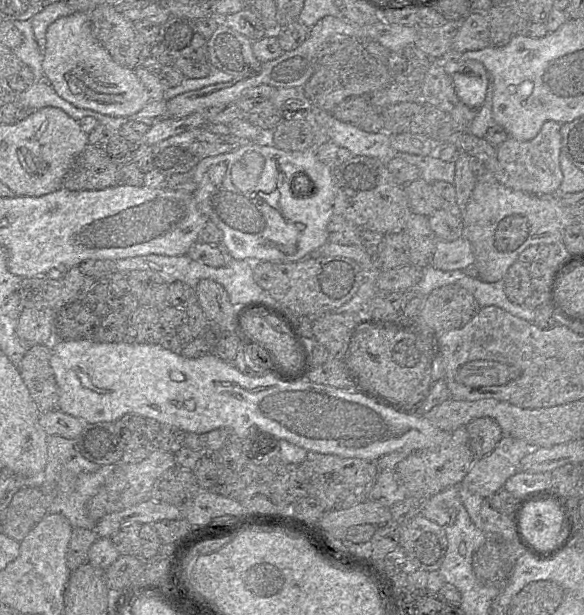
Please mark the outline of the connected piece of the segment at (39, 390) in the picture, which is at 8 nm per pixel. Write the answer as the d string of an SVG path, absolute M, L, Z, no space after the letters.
M52 344L30 346L17 369L40 412L58 409L59 390L50 365Z

